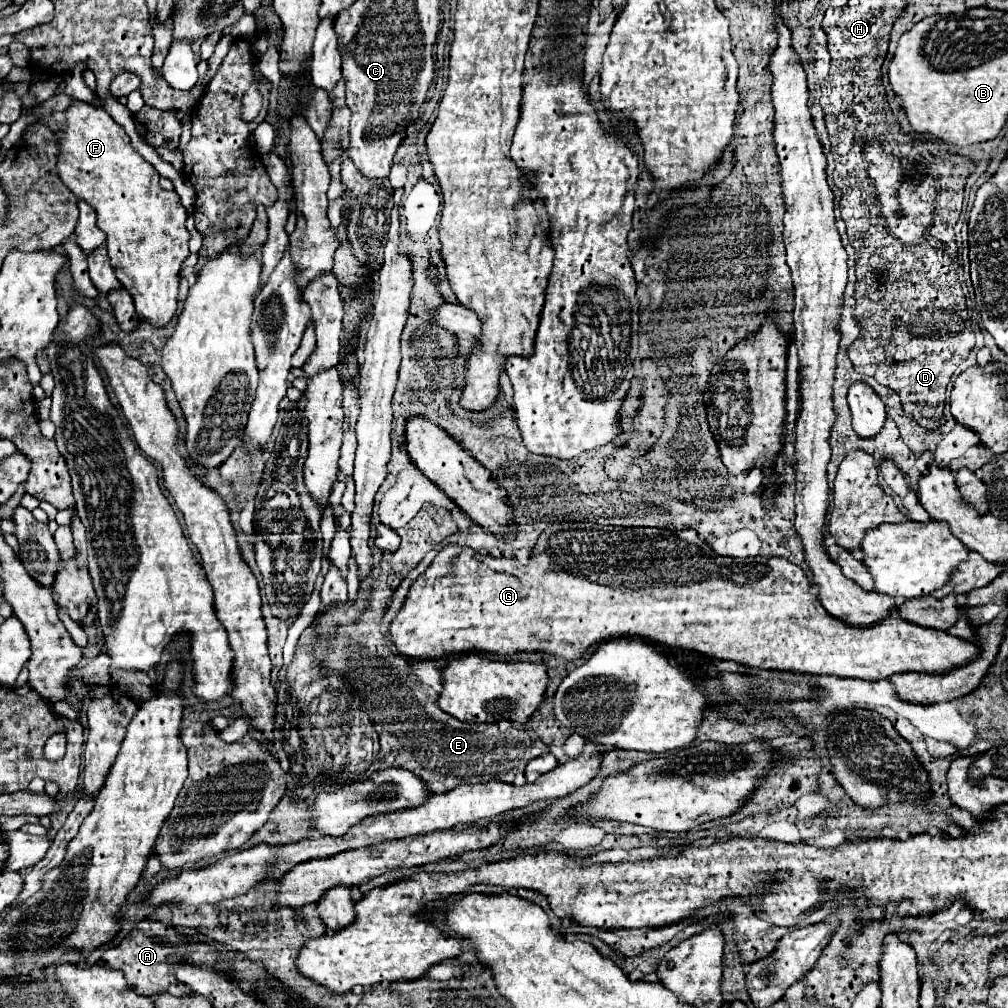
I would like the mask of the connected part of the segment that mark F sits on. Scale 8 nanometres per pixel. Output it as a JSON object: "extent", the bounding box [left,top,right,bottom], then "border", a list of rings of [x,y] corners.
{"extent":[58,102,190,326],"border":[[[74,102],[66,112],[66,130],[58,136],[60,156],[58,174],[62,182],[82,200],[86,200],[98,214],[98,228],[106,234],[106,248],[116,272],[116,278],[134,298],[136,312],[142,320],[154,326],[166,326],[178,304],[178,272],[182,262],[188,258],[190,232],[186,230],[186,210],[174,190],[162,190],[158,184],[160,174],[150,162],[146,162],[130,144],[128,134],[118,126],[104,108],[96,108],[86,102]]]}

